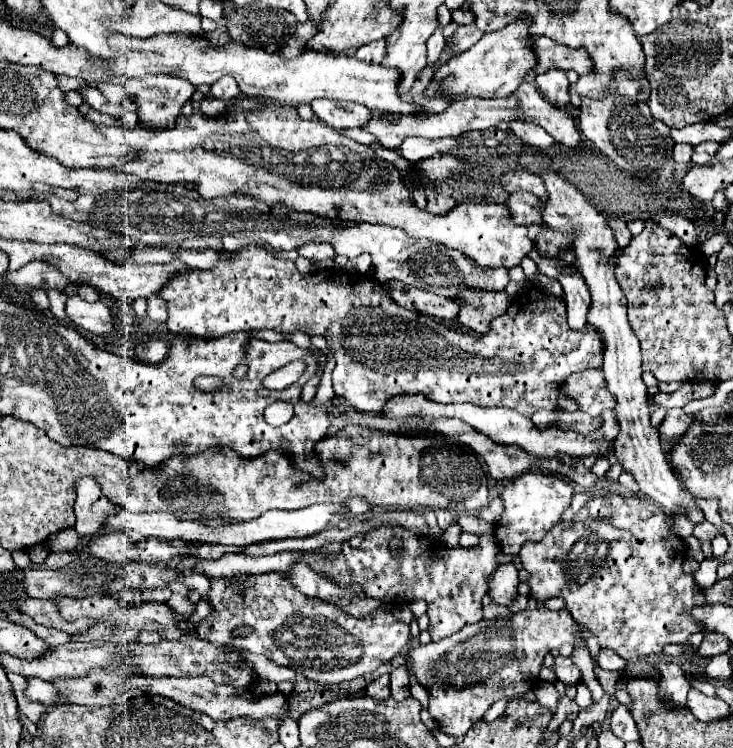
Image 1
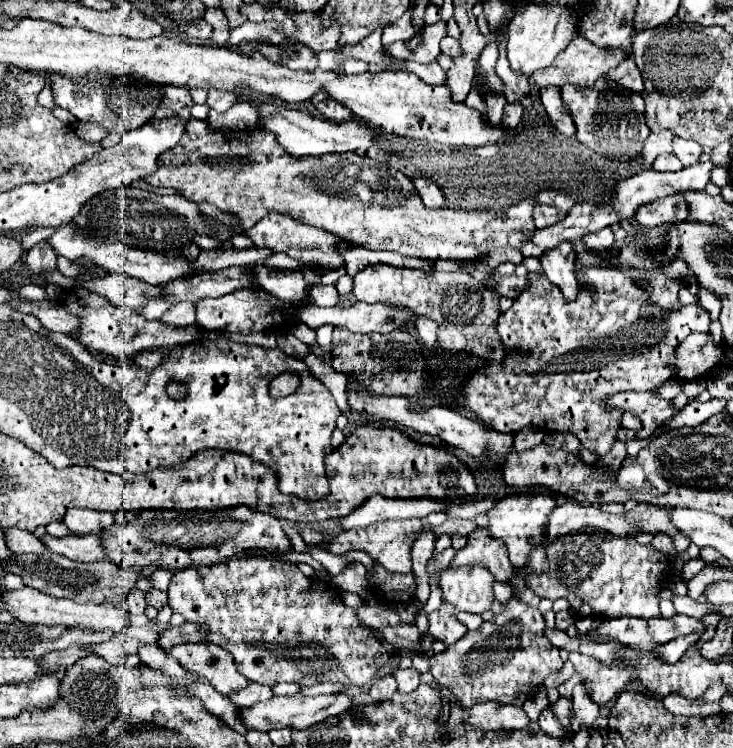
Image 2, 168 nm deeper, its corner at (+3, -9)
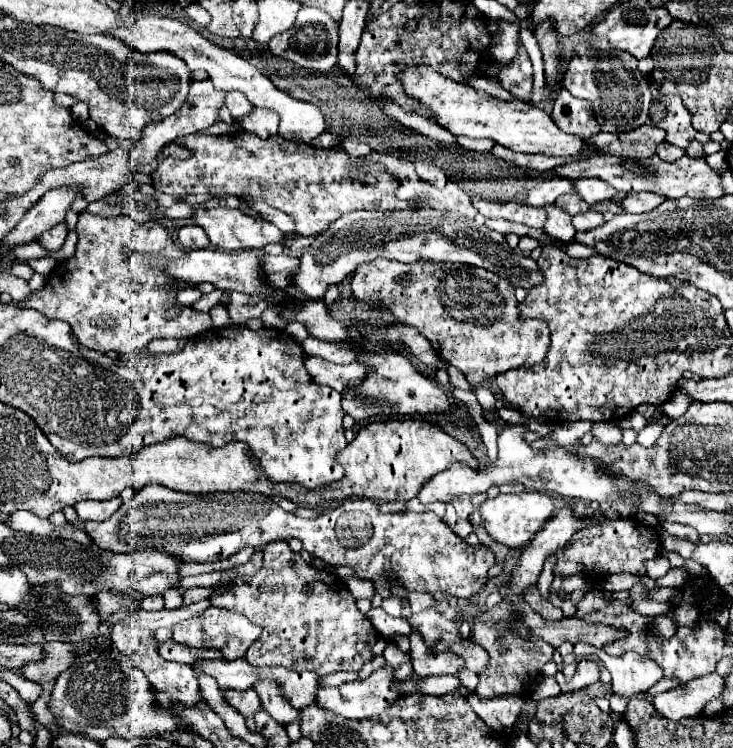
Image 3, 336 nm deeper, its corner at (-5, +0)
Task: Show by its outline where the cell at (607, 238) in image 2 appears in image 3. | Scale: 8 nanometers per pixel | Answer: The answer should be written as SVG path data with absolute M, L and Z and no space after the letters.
M586 211L586 213L572 217L572 225L576 227L576 231L588 231L588 229L594 229L602 223L604 223L604 217L598 211Z

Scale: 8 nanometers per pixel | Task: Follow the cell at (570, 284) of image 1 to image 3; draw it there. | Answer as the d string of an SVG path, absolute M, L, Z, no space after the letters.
M554 203L544 209L548 213L548 219L544 223L546 235L550 235L552 239L562 239L564 243L572 243L574 233L576 233L576 229L572 227L572 221L570 221L572 217L566 211L560 211L560 207L556 207Z

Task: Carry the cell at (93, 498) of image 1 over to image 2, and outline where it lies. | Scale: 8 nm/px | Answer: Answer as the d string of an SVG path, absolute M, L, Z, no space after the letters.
M72 508L64 516L64 524L70 528L72 534L100 534L102 528L110 528L114 524L114 514L98 512L98 510L84 510Z

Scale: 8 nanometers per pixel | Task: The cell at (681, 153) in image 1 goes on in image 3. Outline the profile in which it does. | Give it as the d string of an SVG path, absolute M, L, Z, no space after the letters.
M660 143L660 147L656 149L656 155L662 157L664 161L676 161L676 159L680 159L684 153L686 153L684 149L678 149L678 147L668 145L668 143Z

